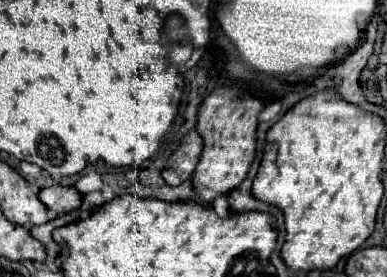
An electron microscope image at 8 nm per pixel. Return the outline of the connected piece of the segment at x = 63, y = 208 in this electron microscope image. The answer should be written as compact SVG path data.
M63 185L47 187L41 189L39 197L55 213L69 213L81 207L81 193L75 191L75 187L63 187Z

